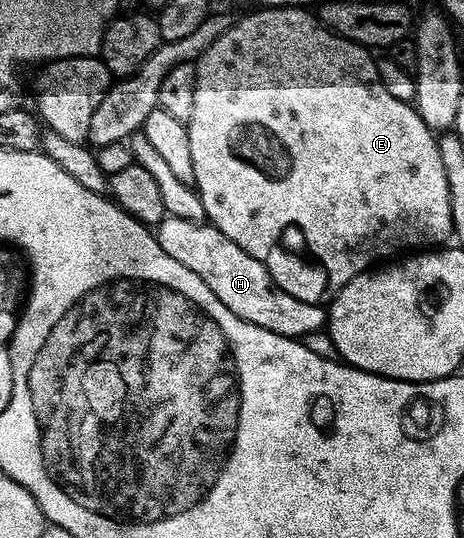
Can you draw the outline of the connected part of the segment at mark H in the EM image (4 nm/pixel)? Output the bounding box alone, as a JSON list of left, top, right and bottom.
[154,215,326,339]

